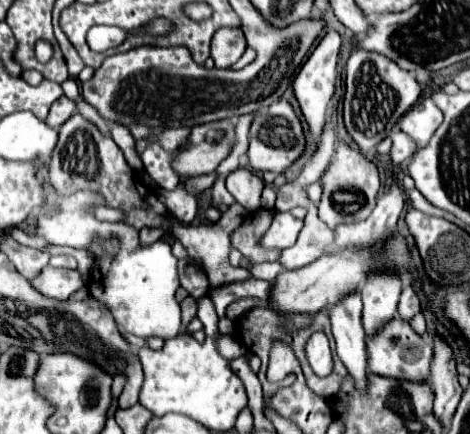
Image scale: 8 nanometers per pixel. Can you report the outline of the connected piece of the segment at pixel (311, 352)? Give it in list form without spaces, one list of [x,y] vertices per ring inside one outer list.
[[[313,333],[307,341],[307,359],[311,369],[317,375],[329,375],[333,371],[333,357],[331,357],[331,347],[329,339],[325,333]]]

